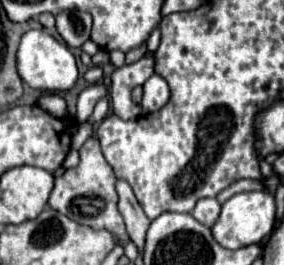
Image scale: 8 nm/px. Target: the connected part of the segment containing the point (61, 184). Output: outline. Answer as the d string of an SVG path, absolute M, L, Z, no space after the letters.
M92 136L84 142L84 146L80 148L80 162L76 168L66 170L62 176L54 178L54 188L52 194L48 198L48 204L56 210L62 212L64 216L70 216L70 220L90 226L94 230L108 230L110 234L114 234L116 244L126 246L128 244L128 234L126 228L122 224L122 216L118 212L118 194L116 194L116 176L110 168L110 164L106 164L106 158L102 156L98 138Z

